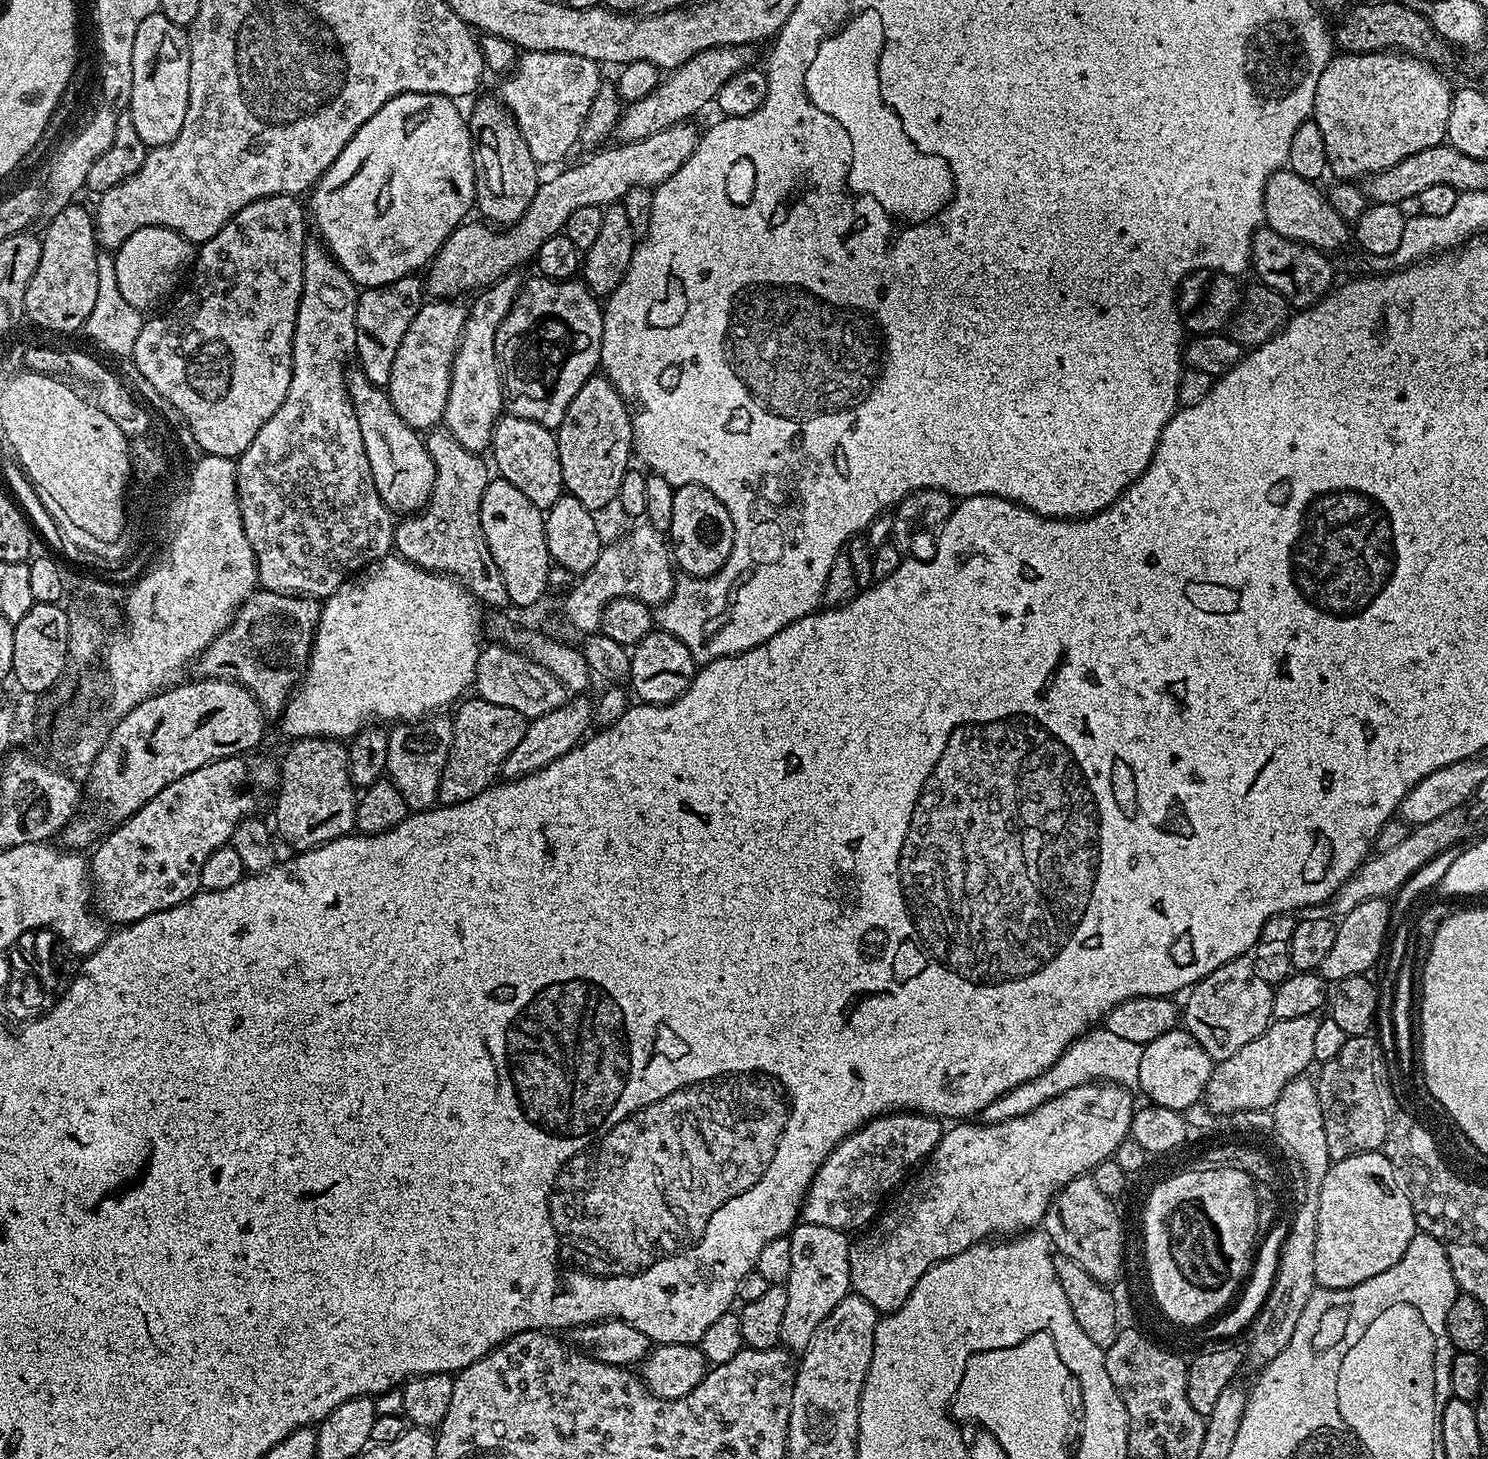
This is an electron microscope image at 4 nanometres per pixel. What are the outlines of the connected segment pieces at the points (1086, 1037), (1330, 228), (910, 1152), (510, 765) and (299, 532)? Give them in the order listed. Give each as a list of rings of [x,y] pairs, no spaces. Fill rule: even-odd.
[[[1089,1030],[1062,1053],[1058,1062],[1054,1062],[1054,1066],[1050,1066],[1042,1074],[1038,1074],[1038,1078],[1017,1088],[1009,1088],[1006,1094],[1002,1094],[997,1100],[990,1102],[990,1106],[986,1106],[983,1110],[983,1119],[995,1122],[1021,1116],[1042,1106],[1042,1102],[1046,1102],[1066,1090],[1076,1088],[1080,1084],[1107,1082],[1119,1084],[1121,1088],[1135,1089],[1140,1084],[1144,1049],[1145,1045],[1129,1042],[1127,1038],[1118,1038],[1103,1030]]]
[[[1287,166],[1273,172],[1264,191],[1264,224],[1282,234],[1282,238],[1290,238],[1305,248],[1318,248],[1325,254],[1332,254],[1335,248],[1350,240],[1350,224],[1343,220],[1338,210],[1334,210],[1334,206],[1330,206],[1327,195],[1316,187],[1313,181],[1294,174]]]
[[[889,1112],[845,1136],[810,1182],[804,1195],[803,1223],[830,1226],[846,1233],[851,1233],[852,1228],[867,1229],[877,1219],[885,1203],[884,1195],[901,1183],[900,1175],[923,1165],[938,1146],[942,1135],[940,1124],[937,1117],[922,1112]]]
[[[576,694],[565,699],[563,706],[558,710],[550,710],[550,714],[531,717],[527,730],[522,734],[522,742],[518,742],[514,750],[510,750],[506,762],[500,768],[500,776],[504,780],[517,780],[520,776],[542,770],[542,766],[550,766],[550,762],[562,758],[562,754],[576,747],[585,739],[586,733],[594,724],[594,704],[591,699],[588,701],[588,698],[587,695]]]
[[[309,239],[304,245],[304,257],[302,258],[302,294],[298,302],[298,314],[296,315],[296,329],[294,330],[294,338],[292,339],[292,377],[290,378],[290,390],[286,390],[286,398],[282,402],[282,406],[278,406],[278,410],[268,419],[266,426],[262,426],[262,430],[258,430],[258,438],[254,438],[254,442],[241,454],[236,460],[236,492],[240,495],[240,513],[242,514],[242,526],[246,530],[246,538],[250,542],[250,546],[254,550],[254,558],[256,559],[256,578],[261,589],[269,592],[290,592],[293,596],[311,596],[313,598],[326,598],[334,590],[338,590],[338,586],[342,586],[349,576],[360,571],[364,565],[369,564],[371,560],[380,560],[383,556],[389,555],[394,548],[394,516],[388,511],[388,507],[382,502],[382,498],[378,494],[378,486],[374,486],[374,474],[370,474],[370,462],[366,458],[366,446],[362,446],[362,430],[358,426],[358,414],[354,414],[354,406],[350,402],[350,394],[348,393],[348,377],[346,373],[349,371],[348,359],[353,359],[356,350],[356,302],[358,299],[358,285],[351,280],[346,274],[346,270],[342,270],[342,266],[334,259],[332,253],[319,239]]]

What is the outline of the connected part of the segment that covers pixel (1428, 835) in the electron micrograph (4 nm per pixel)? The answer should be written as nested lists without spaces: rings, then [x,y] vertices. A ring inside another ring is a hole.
[[[1457,810],[1450,814],[1442,814],[1442,818],[1434,818],[1434,822],[1415,825],[1406,834],[1403,842],[1385,852],[1369,855],[1363,866],[1337,892],[1332,895],[1330,908],[1336,911],[1337,917],[1350,914],[1354,906],[1362,906],[1362,902],[1382,900],[1395,897],[1400,887],[1419,870],[1433,863],[1447,848],[1452,848],[1468,832],[1467,811]]]

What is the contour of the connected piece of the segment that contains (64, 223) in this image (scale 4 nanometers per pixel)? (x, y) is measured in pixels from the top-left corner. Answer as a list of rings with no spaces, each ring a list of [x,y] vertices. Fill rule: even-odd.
[[[73,202],[64,207],[56,216],[47,222],[48,229],[42,232],[40,242],[40,257],[38,268],[34,270],[34,278],[26,286],[26,302],[24,316],[32,319],[40,328],[48,332],[80,332],[85,327],[94,301],[97,299],[97,259],[98,241],[96,226],[91,211],[79,208],[79,203]]]

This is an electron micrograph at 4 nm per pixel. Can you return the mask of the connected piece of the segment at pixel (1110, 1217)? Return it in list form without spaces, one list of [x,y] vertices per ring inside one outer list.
[[[1091,1175],[1079,1176],[1056,1193],[1042,1221],[1053,1249],[1059,1255],[1074,1258],[1090,1278],[1105,1286],[1112,1286],[1125,1271],[1126,1225],[1112,1204],[1115,1204],[1113,1197],[1102,1194],[1102,1190],[1094,1186]]]

